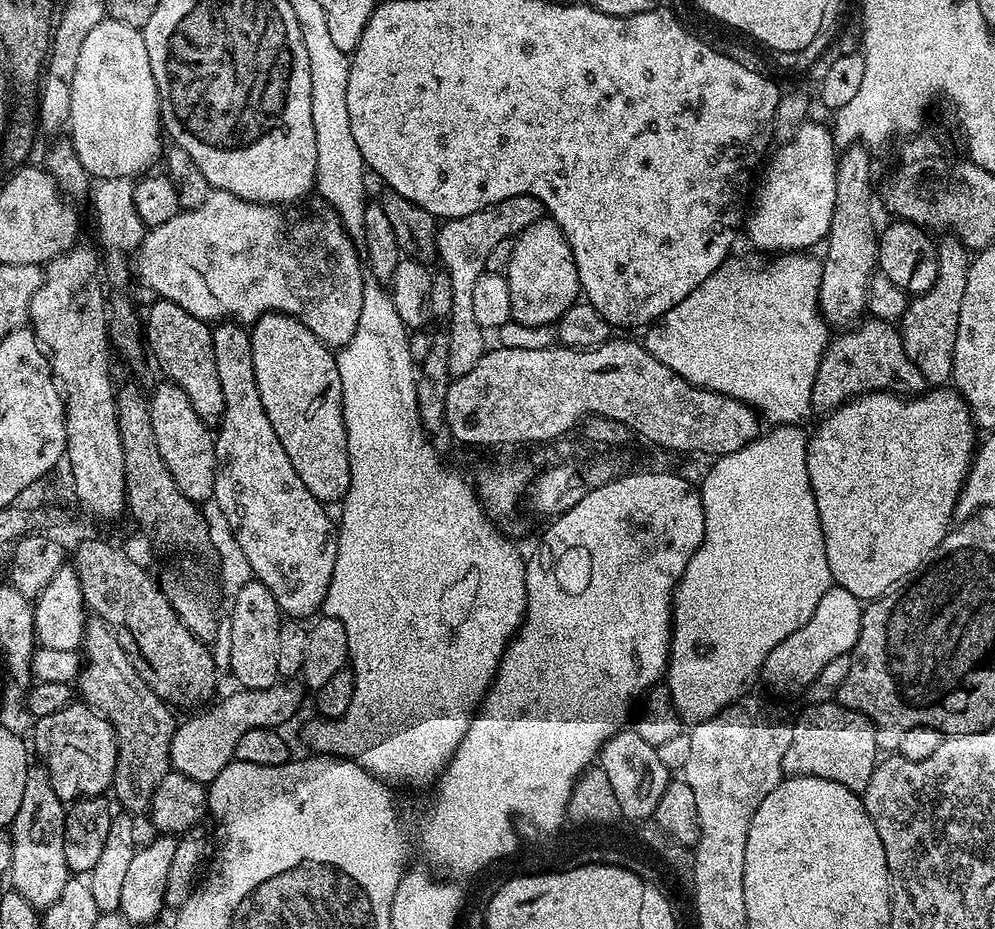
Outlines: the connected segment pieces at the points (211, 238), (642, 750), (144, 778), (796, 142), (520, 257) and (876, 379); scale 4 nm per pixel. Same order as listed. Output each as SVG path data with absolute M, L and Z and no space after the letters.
M213 190L206 198L206 202L202 202L202 206L181 210L177 216L170 218L170 222L162 222L162 226L151 229L145 235L134 256L134 261L136 260L136 268L134 264L135 275L136 272L140 275L141 281L139 280L139 283L143 287L154 287L160 298L182 306L182 310L194 314L194 318L199 320L216 322L221 318L227 318L229 321L248 326L255 322L259 316L264 316L268 312L282 312L285 316L293 316L296 320L302 321L323 344L327 344L333 350L339 350L350 342L350 338L354 338L354 334L358 330L358 318L364 309L362 294L364 293L366 268L362 263L358 245L348 237L348 232L339 217L331 210L320 212L317 216L304 216L301 220L294 221L293 224L287 224L280 212L283 211L271 204L255 204L252 200L243 200L229 192Z
M635 730L616 732L600 747L598 767L610 781L610 787L618 797L621 817L625 821L651 821L655 817L658 802L662 794L666 794L670 773L666 766L662 766L656 748L650 746L650 742L644 741Z
M95 614L89 615L84 622L78 692L84 695L81 696L83 703L105 716L116 731L116 769L111 791L116 792L119 807L131 814L147 813L158 784L172 768L170 746L178 724L172 721L173 709L154 694L142 674L138 674L112 627Z
M805 122L763 165L764 181L754 192L754 203L746 216L748 240L756 248L771 254L800 254L812 250L830 230L836 197L838 145L833 133L820 124Z
M551 218L534 222L526 231L515 237L514 254L506 269L510 286L512 320L527 328L552 326L571 304L581 299L578 266L570 250L570 242L560 225Z
M864 318L841 332L844 332L841 336L833 335L829 339L814 378L812 407L817 413L828 414L853 397L868 392L891 390L897 394L920 394L925 391L924 376L910 362L899 331L889 321Z

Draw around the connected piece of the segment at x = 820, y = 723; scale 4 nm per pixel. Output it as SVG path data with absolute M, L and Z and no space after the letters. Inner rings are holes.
M839 702L808 704L805 709L792 725L790 746L786 758L782 758L784 776L826 778L863 794L878 763L876 731L872 723L860 712L845 708Z

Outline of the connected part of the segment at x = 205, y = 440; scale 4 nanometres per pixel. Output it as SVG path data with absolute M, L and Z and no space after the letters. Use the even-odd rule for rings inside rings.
M163 382L150 392L150 418L154 426L154 442L158 442L158 450L178 486L178 490L187 500L201 502L200 500L209 499L214 490L214 478L216 477L216 441L213 433L208 433L209 425L194 410L190 398L186 396L186 390L182 390L177 384Z

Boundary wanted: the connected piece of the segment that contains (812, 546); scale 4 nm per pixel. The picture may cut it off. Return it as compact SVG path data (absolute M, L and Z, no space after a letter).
M794 424L773 427L768 430L772 432L765 431L746 446L742 446L742 450L734 450L734 454L726 454L713 459L712 469L705 476L704 485L699 485L700 501L706 509L706 531L704 541L693 554L692 563L686 566L684 579L676 588L672 605L673 638L666 669L666 687L670 690L674 706L685 725L695 726L704 720L714 718L722 709L730 707L740 697L749 695L751 688L748 687L761 675L766 662L766 654L770 654L770 650L774 650L778 642L794 634L794 630L806 626L806 622L810 622L810 614L814 614L814 606L822 602L822 594L826 594L826 590L833 587L834 581L830 574L826 546L822 538L822 526L818 518L818 506L814 502L814 490L810 486L810 474L806 470L808 436L802 429L803 427Z

